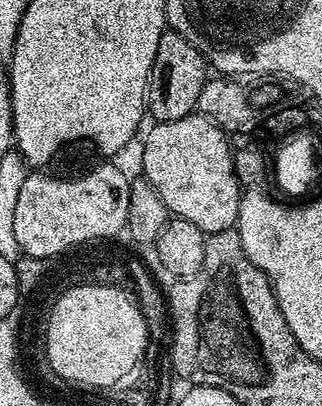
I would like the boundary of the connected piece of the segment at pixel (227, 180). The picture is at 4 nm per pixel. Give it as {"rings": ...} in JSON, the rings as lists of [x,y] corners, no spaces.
{"rings":[[[193,114],[177,120],[161,120],[151,125],[153,128],[144,136],[144,153],[140,156],[140,164],[144,167],[143,179],[149,180],[158,190],[158,198],[166,202],[169,213],[173,217],[194,222],[205,234],[227,232],[233,227],[240,209],[242,185],[236,176],[236,162],[233,145],[228,145],[229,137],[205,116]]]}

